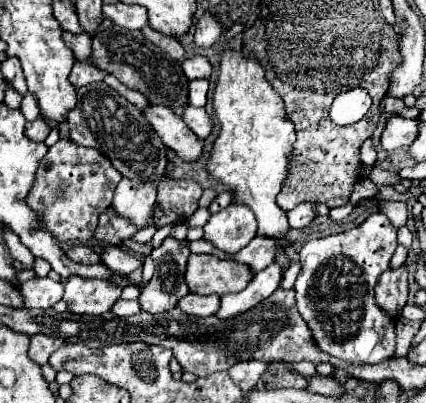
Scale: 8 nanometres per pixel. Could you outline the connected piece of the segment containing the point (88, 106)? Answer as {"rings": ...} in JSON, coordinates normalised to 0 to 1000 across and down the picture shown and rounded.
{"rings":[[[218,203],[181,223],[181,263],[157,283],[157,298],[176,357],[228,367],[289,432],[265,491],[275,531],[303,541],[322,566],[345,561],[345,546],[359,536],[369,457],[387,432],[392,367],[340,303],[336,283],[246,203]]]}

